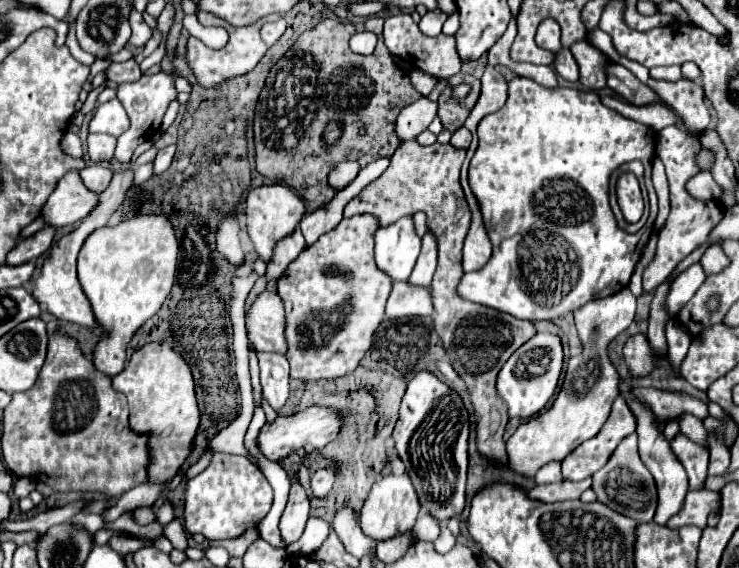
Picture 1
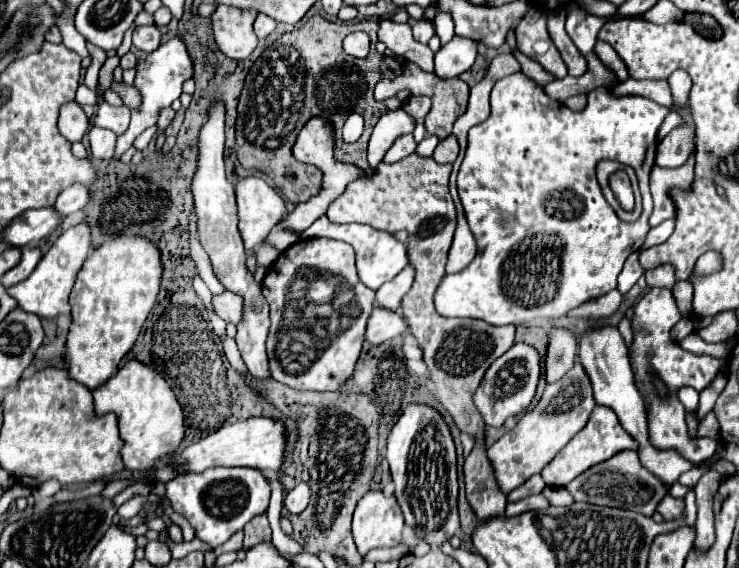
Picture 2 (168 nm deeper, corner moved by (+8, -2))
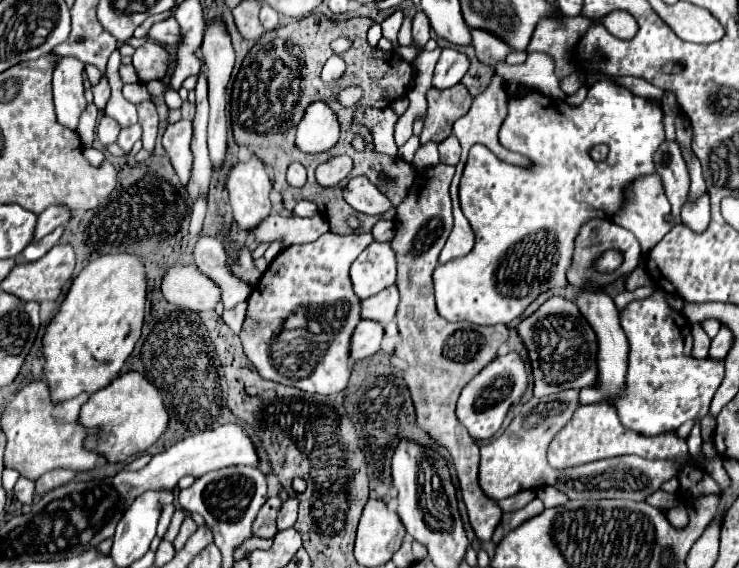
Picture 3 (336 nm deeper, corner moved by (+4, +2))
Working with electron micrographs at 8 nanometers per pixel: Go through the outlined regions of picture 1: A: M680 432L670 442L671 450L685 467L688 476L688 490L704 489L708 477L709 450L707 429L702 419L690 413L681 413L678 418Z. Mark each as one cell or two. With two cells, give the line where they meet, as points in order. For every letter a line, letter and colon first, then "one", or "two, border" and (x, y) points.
A: two, border (680, 432), (692, 440), (707, 446)

